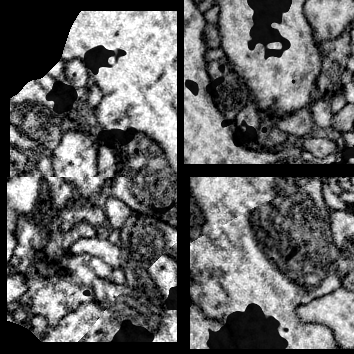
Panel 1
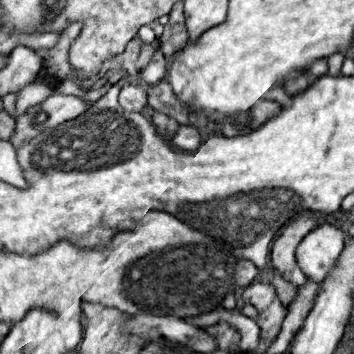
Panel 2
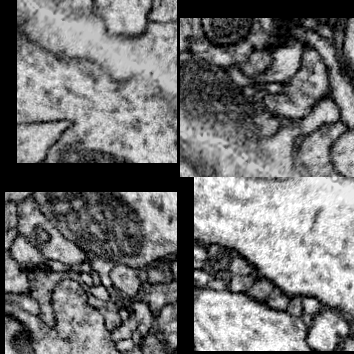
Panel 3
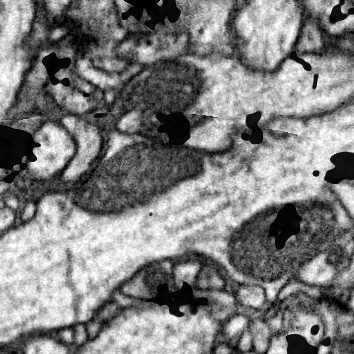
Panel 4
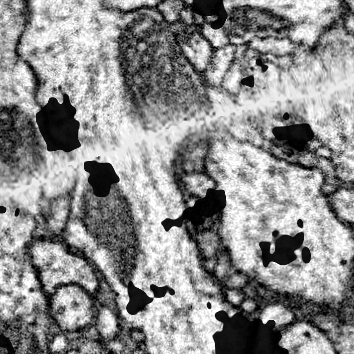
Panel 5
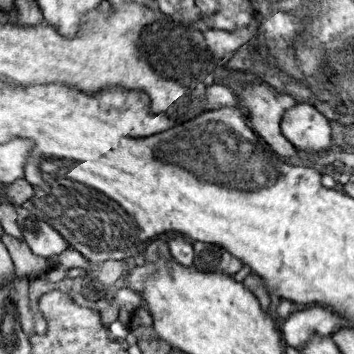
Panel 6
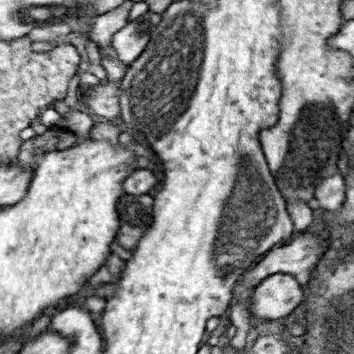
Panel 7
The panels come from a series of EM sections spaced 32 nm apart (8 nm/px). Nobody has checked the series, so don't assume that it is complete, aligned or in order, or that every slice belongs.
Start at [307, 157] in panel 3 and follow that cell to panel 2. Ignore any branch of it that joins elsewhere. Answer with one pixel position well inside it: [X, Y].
[283, 257]

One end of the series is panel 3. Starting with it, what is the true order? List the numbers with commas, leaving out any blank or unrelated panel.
3, 2, 4, 1, 6, 7, 5

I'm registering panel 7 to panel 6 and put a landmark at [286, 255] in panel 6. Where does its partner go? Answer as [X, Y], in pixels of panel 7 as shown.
[144, 297]

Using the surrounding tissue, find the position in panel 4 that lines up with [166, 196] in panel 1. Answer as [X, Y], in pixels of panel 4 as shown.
[163, 165]

